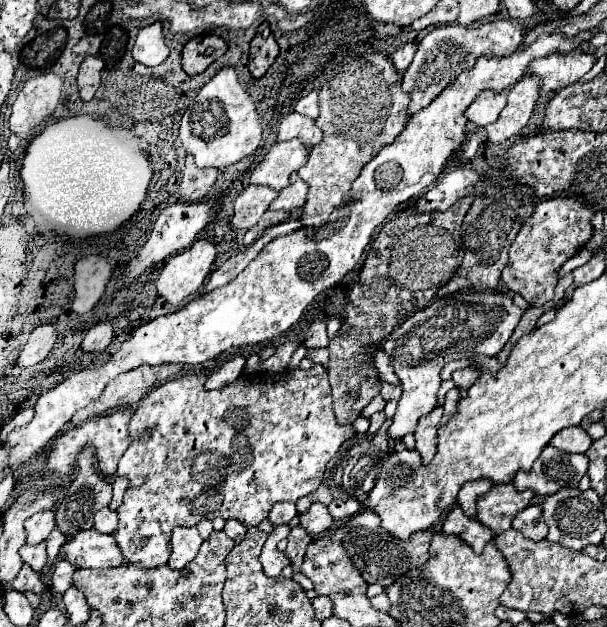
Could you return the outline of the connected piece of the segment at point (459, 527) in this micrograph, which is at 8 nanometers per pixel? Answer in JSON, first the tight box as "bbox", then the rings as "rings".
{"bbox":[442,508,494,552],"rings":[[[454,508],[442,526],[444,534],[454,534],[458,538],[462,538],[466,544],[470,544],[476,552],[482,552],[484,546],[494,538],[492,530],[488,530],[486,526],[482,526],[478,520],[472,520],[468,516],[464,516],[464,512],[460,508]]]}

